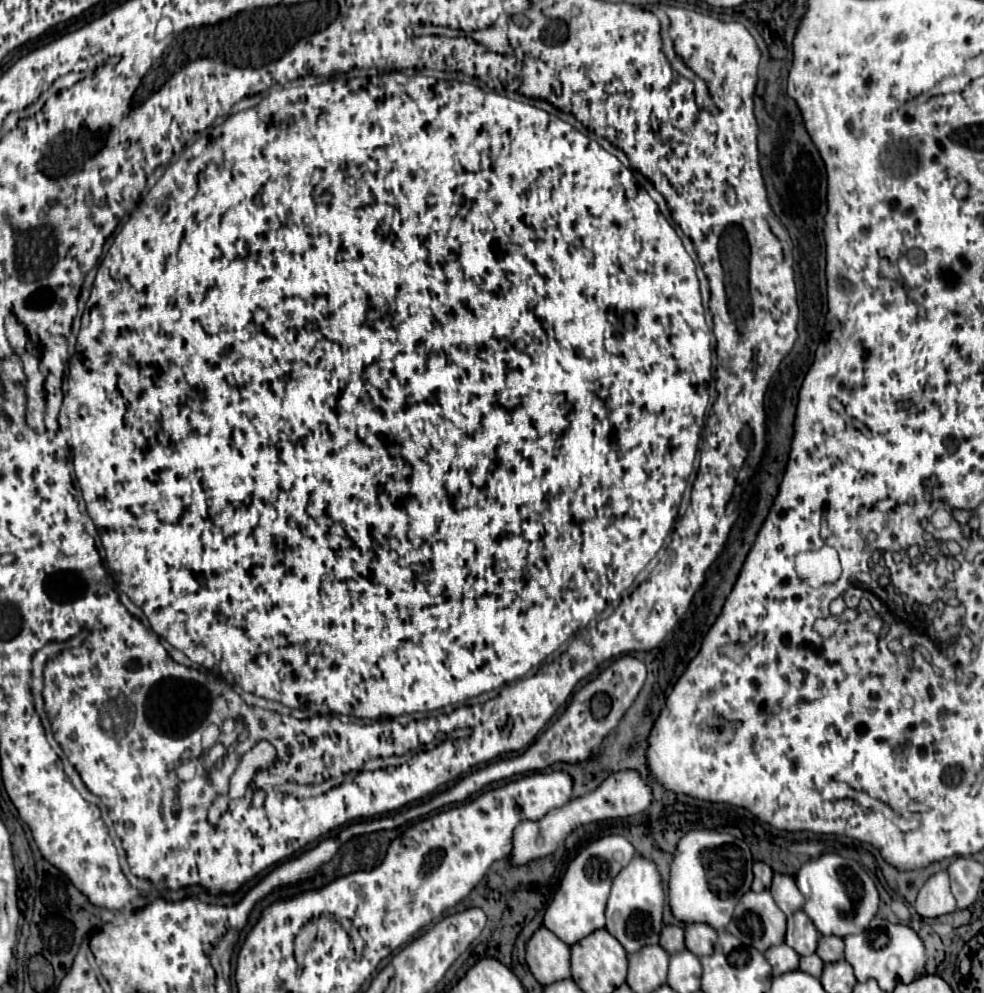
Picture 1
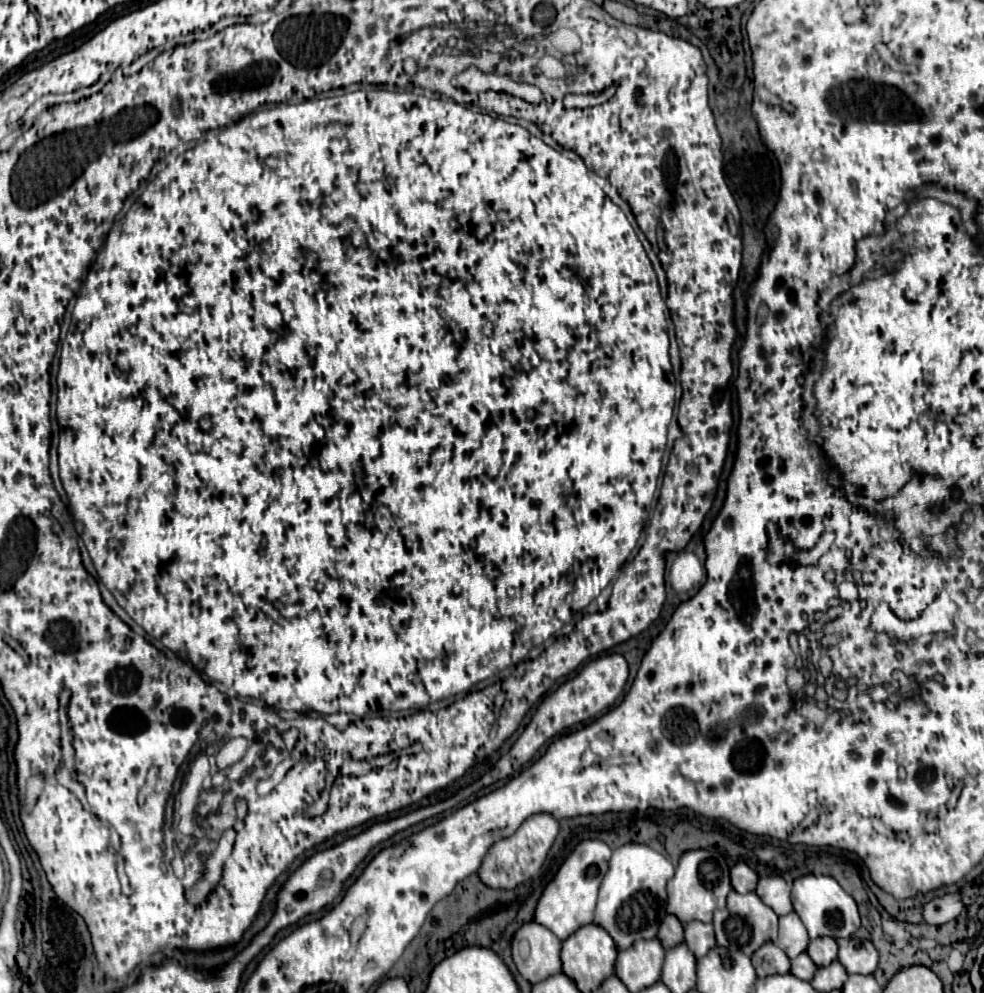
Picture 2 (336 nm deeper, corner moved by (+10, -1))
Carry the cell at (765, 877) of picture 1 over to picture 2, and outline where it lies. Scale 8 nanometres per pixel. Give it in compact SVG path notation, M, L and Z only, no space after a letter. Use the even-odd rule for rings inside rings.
M735 864L731 868L731 886L737 892L753 892L757 884L757 874L747 864Z

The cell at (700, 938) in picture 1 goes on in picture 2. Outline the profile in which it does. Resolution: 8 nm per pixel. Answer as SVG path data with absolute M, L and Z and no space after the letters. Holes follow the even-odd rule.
M699 920L685 924L685 944L691 948L695 958L703 958L711 948L715 948L713 924L705 924Z

